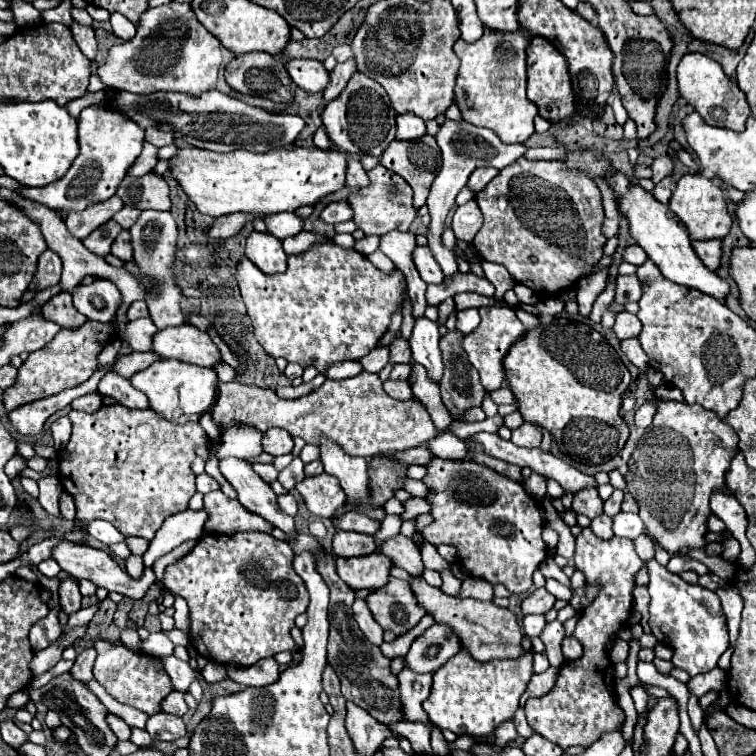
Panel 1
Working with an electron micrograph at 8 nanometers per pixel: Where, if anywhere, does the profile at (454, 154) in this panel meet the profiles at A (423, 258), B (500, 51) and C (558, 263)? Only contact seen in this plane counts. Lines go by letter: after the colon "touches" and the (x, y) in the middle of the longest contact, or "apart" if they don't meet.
A: touches (436, 260)
B: touches (493, 132)
C: touches (511, 163)

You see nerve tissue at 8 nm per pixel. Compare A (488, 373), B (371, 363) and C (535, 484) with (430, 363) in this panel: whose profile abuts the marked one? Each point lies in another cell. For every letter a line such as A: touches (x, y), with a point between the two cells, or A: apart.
A: apart
B: apart
C: apart

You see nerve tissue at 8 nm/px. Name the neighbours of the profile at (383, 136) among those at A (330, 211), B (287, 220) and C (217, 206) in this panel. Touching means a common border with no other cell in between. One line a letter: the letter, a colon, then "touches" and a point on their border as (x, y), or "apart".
A: apart
B: apart
C: touches (342, 149)

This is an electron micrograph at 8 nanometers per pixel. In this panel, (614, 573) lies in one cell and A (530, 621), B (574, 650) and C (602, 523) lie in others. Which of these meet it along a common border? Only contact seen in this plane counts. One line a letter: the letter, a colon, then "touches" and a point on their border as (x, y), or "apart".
A: apart
B: touches (581, 646)
C: touches (598, 536)

